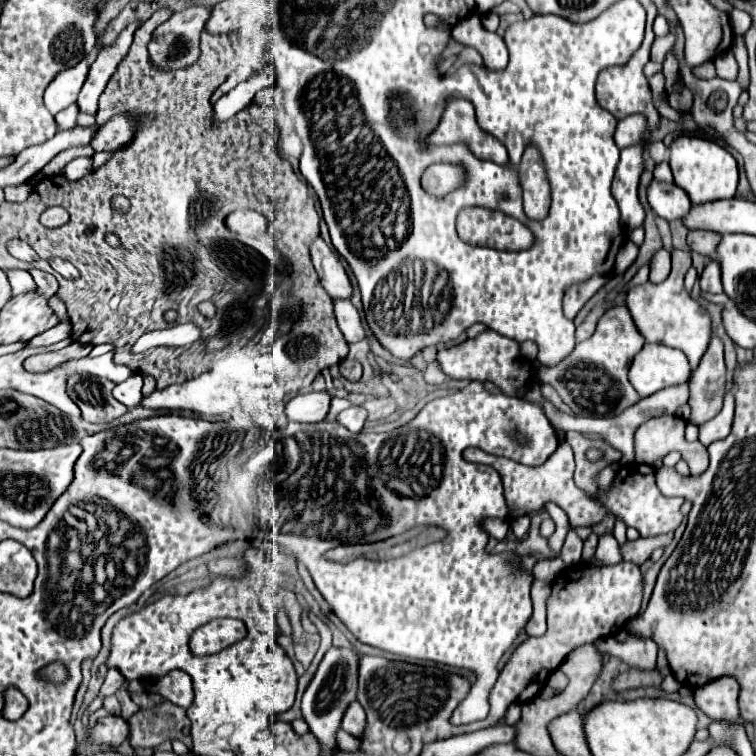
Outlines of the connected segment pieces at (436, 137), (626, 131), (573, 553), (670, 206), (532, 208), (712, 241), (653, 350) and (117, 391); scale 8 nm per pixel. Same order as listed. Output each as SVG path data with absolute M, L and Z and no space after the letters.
M452 99L446 105L442 121L438 129L426 139L428 145L452 145L464 143L478 159L492 161L496 165L506 167L509 157L504 145L496 141L476 125L472 103L466 99Z
M632 115L618 121L618 131L614 133L614 141L620 149L632 147L632 143L640 143L646 131L644 115Z
M570 529L570 533L568 533L568 537L566 537L566 543L564 543L564 547L562 547L562 553L560 553L560 557L562 557L562 561L566 563L566 565L576 565L576 563L580 563L580 555L582 555L582 541L580 541L580 537L576 535L576 533L572 533L574 529Z
M654 179L648 185L646 195L648 195L648 203L654 209L654 213L666 221L682 219L692 207L686 191L674 183L662 183Z
M528 149L518 166L520 187L522 187L522 203L524 213L530 215L530 219L544 219L550 209L550 187L546 181L546 171L542 167L542 159L534 149Z
M690 231L688 233L688 247L690 247L690 251L696 251L696 253L712 259L716 255L716 247L718 247L720 239L722 237L712 231Z
M646 343L630 365L630 383L640 397L648 397L664 387L682 385L690 375L688 359L682 351Z
M132 375L126 381L118 383L114 387L114 397L124 403L126 407L136 407L142 401L142 377L140 375Z

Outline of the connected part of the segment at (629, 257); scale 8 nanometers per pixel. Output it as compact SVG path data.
M626 239L624 245L622 245L622 249L620 249L620 253L616 255L614 271L616 271L616 273L624 273L624 271L634 263L636 255L638 255L638 247L636 247L630 239Z

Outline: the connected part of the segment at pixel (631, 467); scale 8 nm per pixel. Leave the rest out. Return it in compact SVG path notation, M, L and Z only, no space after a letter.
M563 440L559 443L559 457L550 457L540 467L526 467L505 457L496 457L481 449L469 447L463 451L468 462L492 465L504 483L504 495L512 509L512 515L524 515L542 509L546 501L554 501L568 515L570 527L592 527L602 523L608 513L622 519L628 527L638 529L644 537L656 537L668 531L674 531L682 523L680 507L682 497L664 497L656 487L656 469L644 463L626 463L616 469L616 479L612 481L612 491L598 491L596 497L574 485L574 454L571 446Z

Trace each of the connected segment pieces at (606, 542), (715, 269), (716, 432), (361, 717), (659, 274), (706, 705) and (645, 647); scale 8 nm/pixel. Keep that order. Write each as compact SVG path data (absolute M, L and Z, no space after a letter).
M606 533L604 537L600 537L600 543L598 543L594 557L596 557L596 563L602 563L602 565L614 565L614 563L622 561L620 545L616 543L612 533Z
M712 261L706 265L704 273L700 275L700 289L708 293L722 293L722 283L720 283L720 265L718 261Z
M726 393L723 399L722 411L714 419L710 419L708 423L702 423L700 425L700 437L698 437L700 443L708 447L710 443L714 443L718 439L724 439L730 433L730 429L732 429L732 417L734 417L734 413L734 395L732 393Z
M352 703L352 707L348 707L348 711L344 711L344 719L342 719L342 729L348 731L354 737L360 737L364 731L364 723L366 723L366 713L360 707L360 703Z
M660 249L650 259L650 281L660 283L668 273L670 273L670 253L666 249Z
M714 679L694 691L694 703L714 721L738 721L738 693L736 679Z
M628 635L626 641L619 642L609 636L597 639L596 649L602 655L614 655L614 657L622 659L628 667L638 669L638 671L654 671L656 669L658 647L652 639Z

